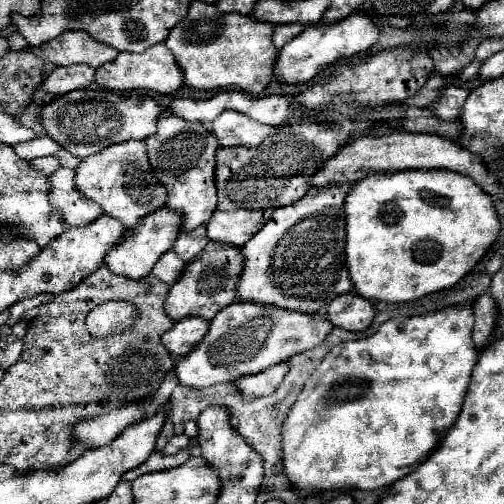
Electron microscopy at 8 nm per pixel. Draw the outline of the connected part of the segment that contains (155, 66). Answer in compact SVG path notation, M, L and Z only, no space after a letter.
M158 44L156 48L148 48L144 54L120 52L116 60L100 66L96 70L96 84L106 90L154 90L158 94L174 94L184 86L184 74L176 64L174 54L164 46Z

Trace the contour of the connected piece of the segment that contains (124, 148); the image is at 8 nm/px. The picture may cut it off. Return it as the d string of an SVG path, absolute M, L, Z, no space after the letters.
M128 140L124 144L112 144L112 148L104 148L82 160L76 170L76 184L80 192L98 202L104 214L120 220L126 228L134 228L142 218L166 206L168 192L156 176L152 176L152 166L148 160L146 144L140 140Z

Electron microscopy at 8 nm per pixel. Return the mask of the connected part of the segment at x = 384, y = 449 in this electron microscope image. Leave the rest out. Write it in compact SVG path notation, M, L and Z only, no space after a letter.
M472 304L464 306L450 306L438 312L430 312L426 316L412 316L412 318L394 318L384 322L376 334L368 338L360 338L354 342L344 342L332 348L332 352L326 354L326 358L320 362L320 366L312 372L312 376L306 380L298 400L290 408L288 416L282 422L282 464L284 464L284 476L292 484L292 490L300 498L316 496L330 490L350 492L350 490L378 490L382 486L390 486L396 480L404 478L408 472L420 466L428 458L428 454L440 444L444 438L444 432L456 422L456 416L460 414L462 400L466 396L466 388L470 384L470 374L474 364L478 362L478 352L472 344Z

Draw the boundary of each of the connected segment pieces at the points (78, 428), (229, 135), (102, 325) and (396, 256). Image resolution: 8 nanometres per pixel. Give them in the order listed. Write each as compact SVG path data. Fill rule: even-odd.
M138 402L126 404L124 408L114 408L98 418L76 424L74 426L76 442L82 442L86 448L104 446L110 440L114 440L126 426L142 420L142 416L144 416L144 410L142 410L142 404Z
M226 110L222 112L214 122L212 130L220 142L220 146L258 146L262 144L268 136L276 132L276 126L266 126L260 124L236 110Z
M106 302L86 316L86 330L94 336L108 336L122 332L136 318L136 310L126 302Z
M450 170L366 176L348 192L344 210L348 272L354 290L374 302L408 302L454 288L500 234L492 198L472 178Z

